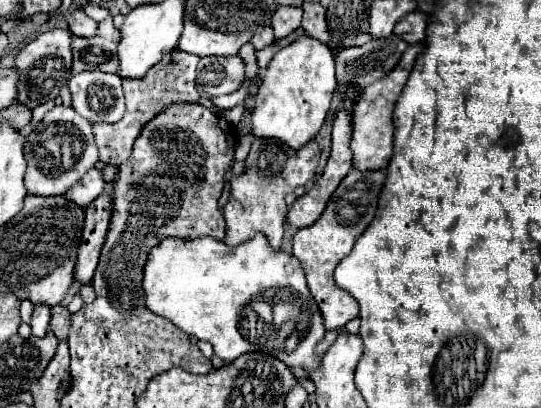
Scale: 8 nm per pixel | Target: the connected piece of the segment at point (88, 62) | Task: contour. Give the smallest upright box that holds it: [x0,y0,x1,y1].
[73,17,121,73]

